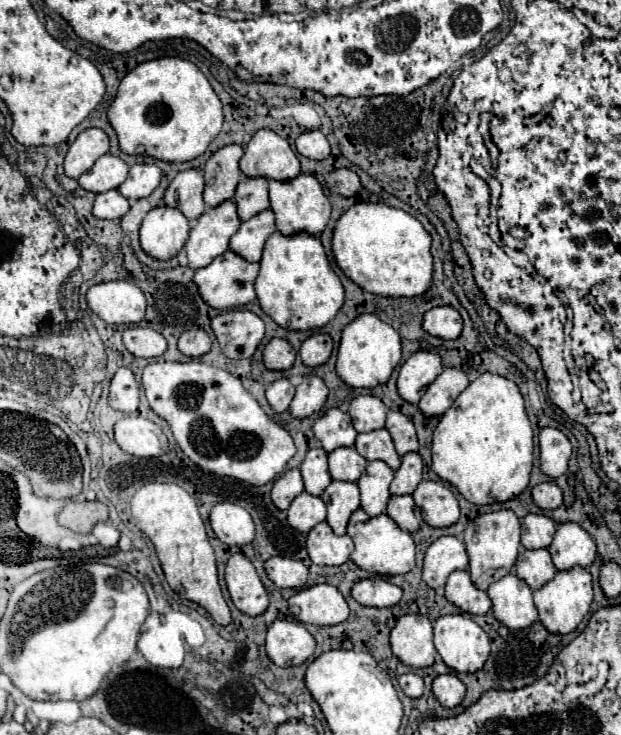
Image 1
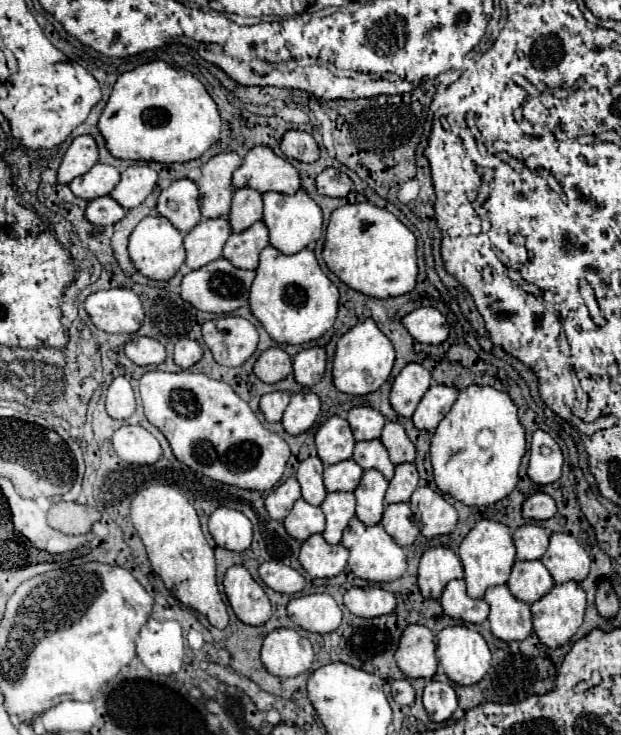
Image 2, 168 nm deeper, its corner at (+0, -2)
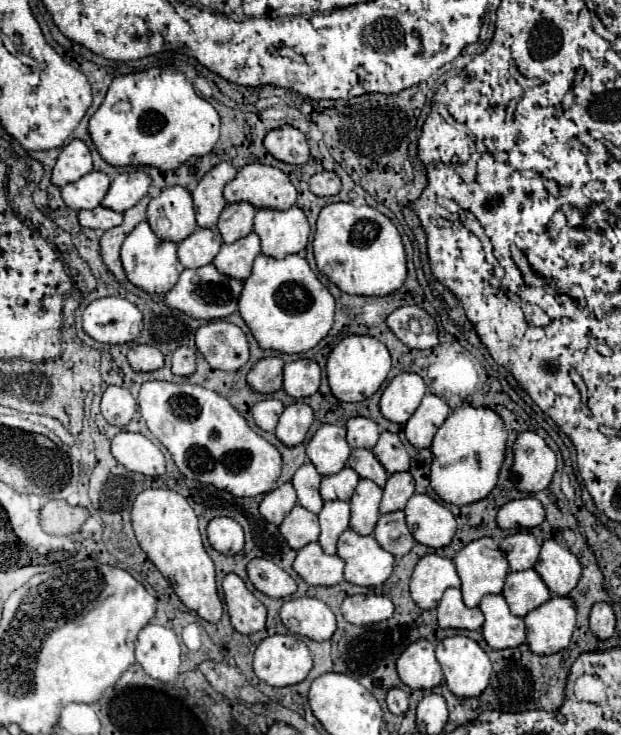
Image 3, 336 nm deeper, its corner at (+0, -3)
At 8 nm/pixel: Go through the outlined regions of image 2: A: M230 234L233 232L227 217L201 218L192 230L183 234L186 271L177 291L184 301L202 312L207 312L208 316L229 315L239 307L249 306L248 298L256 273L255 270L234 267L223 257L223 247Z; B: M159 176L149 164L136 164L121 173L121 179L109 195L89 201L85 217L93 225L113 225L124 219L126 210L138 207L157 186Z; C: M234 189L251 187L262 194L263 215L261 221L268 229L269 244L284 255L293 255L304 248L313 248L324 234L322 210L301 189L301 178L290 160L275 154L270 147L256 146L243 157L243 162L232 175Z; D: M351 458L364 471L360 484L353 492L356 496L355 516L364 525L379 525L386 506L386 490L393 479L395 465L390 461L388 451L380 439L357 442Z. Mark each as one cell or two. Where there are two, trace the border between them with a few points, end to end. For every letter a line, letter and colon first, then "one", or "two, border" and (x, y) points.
A: two, border (222, 256), (211, 260), (204, 266), (186, 271)
B: two, border (108, 195), (118, 202), (127, 209)
C: two, border (300, 189), (292, 194), (282, 194), (274, 191), (266, 191), (262, 194)
D: two, border (364, 471), (375, 469), (388, 482)

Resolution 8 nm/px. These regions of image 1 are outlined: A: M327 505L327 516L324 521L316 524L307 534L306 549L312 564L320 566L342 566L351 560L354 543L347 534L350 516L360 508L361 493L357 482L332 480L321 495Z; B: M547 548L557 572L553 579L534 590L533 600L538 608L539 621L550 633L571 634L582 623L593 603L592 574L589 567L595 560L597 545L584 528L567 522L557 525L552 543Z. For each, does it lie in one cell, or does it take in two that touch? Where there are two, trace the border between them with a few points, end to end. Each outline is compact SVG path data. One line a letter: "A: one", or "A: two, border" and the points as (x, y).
A: two, border (325, 519), (327, 524), (337, 534), (346, 534)
B: two, border (588, 568), (576, 564), (569, 568), (557, 570)

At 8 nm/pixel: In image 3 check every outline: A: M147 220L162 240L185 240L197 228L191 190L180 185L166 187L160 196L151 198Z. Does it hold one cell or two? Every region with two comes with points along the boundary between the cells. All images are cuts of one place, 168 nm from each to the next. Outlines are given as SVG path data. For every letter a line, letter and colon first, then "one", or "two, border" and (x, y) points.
A: one

